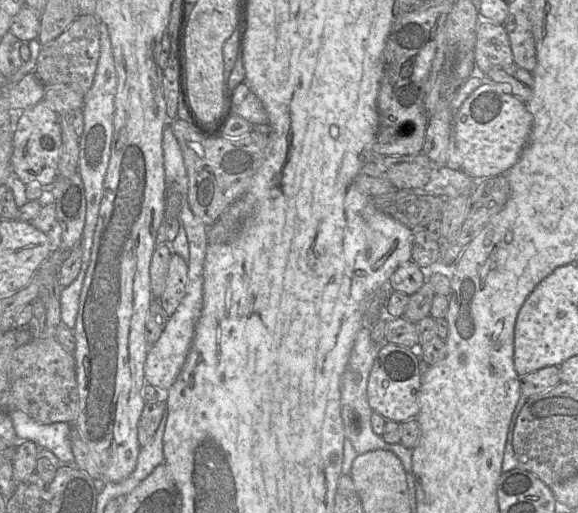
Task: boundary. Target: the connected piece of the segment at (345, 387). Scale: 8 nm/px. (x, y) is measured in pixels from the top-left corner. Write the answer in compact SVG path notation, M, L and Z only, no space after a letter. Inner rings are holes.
M362 326L357 332L348 362L340 380L341 418L344 438L351 442L357 454L377 449L391 451L400 459L405 471L412 472L412 449L406 448L401 443L386 443L382 436L375 434L372 429L371 415L373 409L368 402L367 386L374 360L378 355L381 345L376 344L370 334L371 326Z

